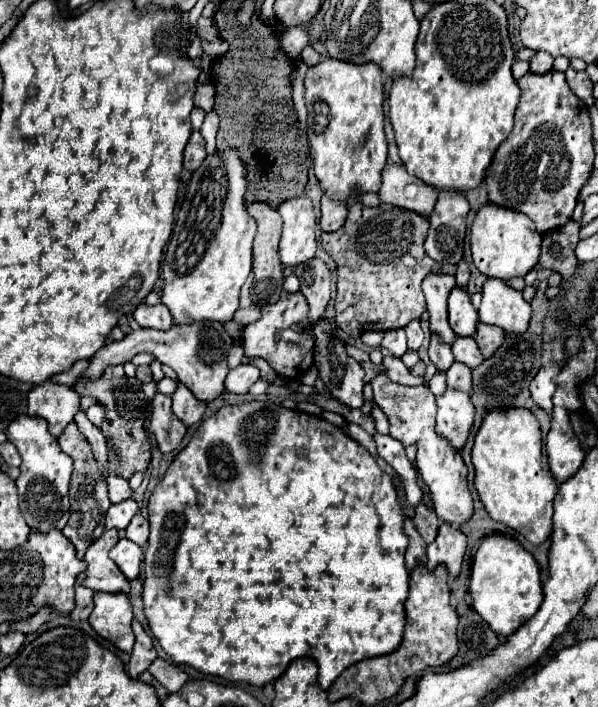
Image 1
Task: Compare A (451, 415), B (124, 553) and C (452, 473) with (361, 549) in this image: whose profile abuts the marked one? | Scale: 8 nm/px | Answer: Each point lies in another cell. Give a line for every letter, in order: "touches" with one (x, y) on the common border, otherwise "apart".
A: apart
B: touches (142, 561)
C: apart

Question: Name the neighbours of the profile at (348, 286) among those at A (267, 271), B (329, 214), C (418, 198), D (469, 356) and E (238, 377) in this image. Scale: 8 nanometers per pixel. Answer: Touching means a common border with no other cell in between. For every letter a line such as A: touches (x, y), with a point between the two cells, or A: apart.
A: apart
B: touches (342, 224)
C: touches (405, 208)
D: apart
E: apart

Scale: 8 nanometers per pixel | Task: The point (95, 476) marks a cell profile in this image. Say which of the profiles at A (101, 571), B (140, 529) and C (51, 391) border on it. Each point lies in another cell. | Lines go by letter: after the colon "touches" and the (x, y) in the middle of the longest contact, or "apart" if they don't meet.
A: touches (92, 543)
B: apart
C: touches (64, 428)

